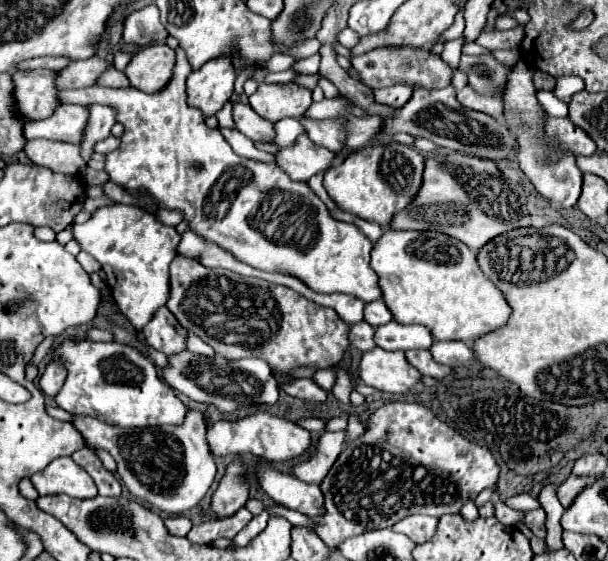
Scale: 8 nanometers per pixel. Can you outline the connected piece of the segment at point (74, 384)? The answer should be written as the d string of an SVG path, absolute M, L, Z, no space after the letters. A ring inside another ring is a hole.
M64 338L52 350L52 360L62 362L68 372L55 402L70 414L92 416L123 428L178 426L186 418L186 404L166 382L160 380L156 366L130 346L118 342L92 342L86 338ZM64 390L70 390L70 394L64 394Z

